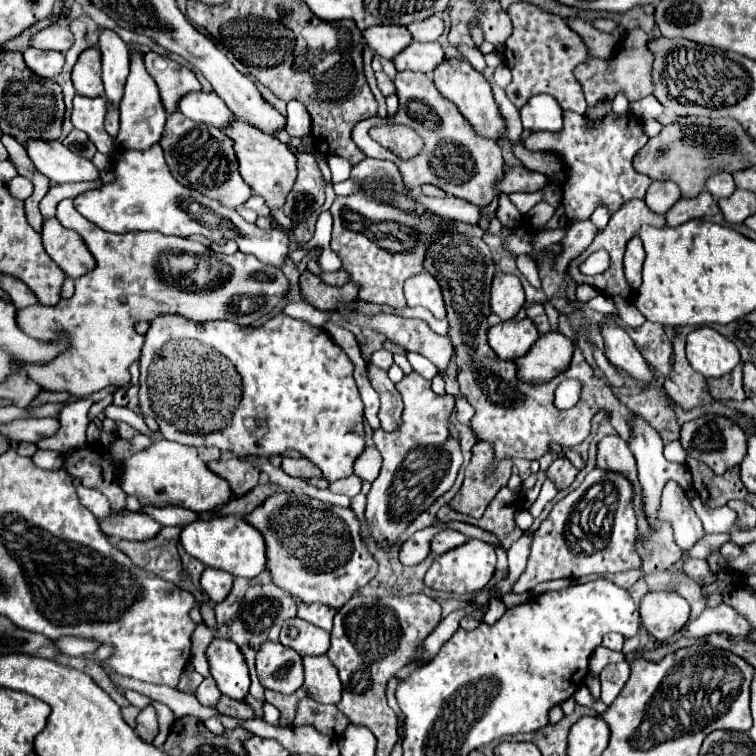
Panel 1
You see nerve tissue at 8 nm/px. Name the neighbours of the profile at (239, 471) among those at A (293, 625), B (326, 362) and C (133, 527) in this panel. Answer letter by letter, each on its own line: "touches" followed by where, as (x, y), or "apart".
A: apart
B: touches (240, 458)
C: apart

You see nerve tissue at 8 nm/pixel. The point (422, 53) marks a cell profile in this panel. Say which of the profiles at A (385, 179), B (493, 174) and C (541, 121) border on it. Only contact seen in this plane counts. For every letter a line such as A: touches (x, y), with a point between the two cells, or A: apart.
A: apart
B: touches (416, 71)
C: apart

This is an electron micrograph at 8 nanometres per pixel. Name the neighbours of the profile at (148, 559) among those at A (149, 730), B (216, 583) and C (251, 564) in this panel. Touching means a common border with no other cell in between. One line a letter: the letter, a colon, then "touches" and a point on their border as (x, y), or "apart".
A: apart
B: touches (205, 597)
C: touches (178, 536)

